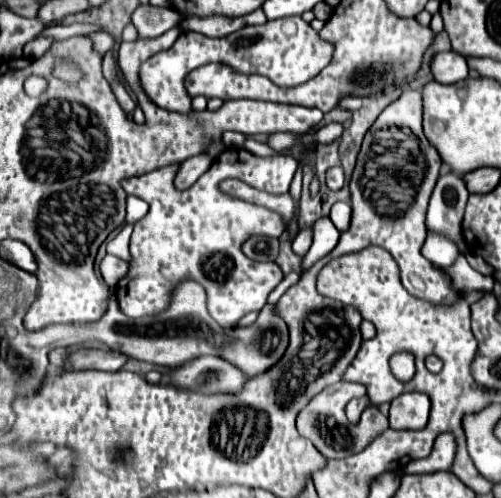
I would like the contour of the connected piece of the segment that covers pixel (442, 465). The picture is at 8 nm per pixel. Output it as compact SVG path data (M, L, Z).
M449 433L439 435L439 439L435 441L433 453L427 459L419 459L419 461L411 461L405 467L405 473L435 473L435 471L449 471L451 463L455 457L455 441Z

